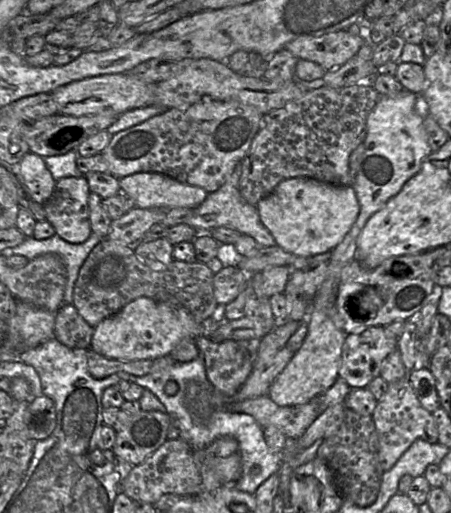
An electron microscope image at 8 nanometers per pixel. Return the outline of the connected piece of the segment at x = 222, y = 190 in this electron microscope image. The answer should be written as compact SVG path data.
M239 162L226 182L215 192L209 193L205 201L194 209L194 213L187 221L187 224L197 231L197 235L198 233L210 234L214 228L224 226L253 237L260 246L275 246L277 243L262 223L257 207L248 203L240 193L239 180L241 172L242 162Z

